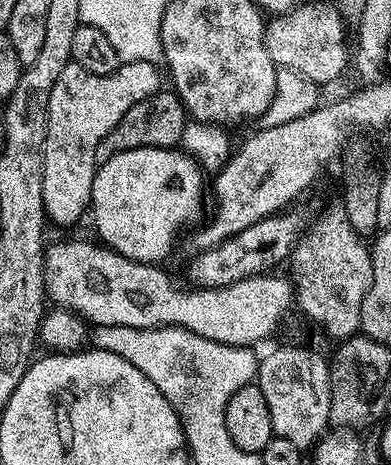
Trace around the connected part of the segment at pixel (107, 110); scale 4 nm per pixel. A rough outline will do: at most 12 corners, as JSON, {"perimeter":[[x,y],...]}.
{"perimeter":[[74,61],[51,87],[45,216],[86,216],[103,143],[159,92],[154,62],[95,75]]}

